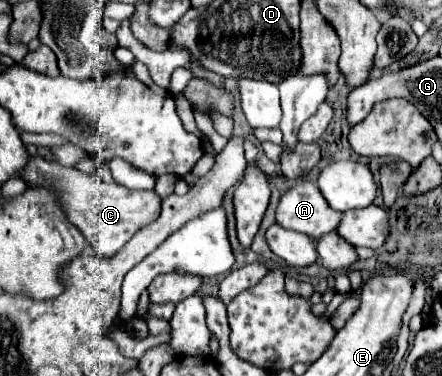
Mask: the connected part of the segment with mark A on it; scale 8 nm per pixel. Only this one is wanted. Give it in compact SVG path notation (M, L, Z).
M300 179L298 185L294 185L294 187L280 199L280 205L278 205L278 209L276 209L276 221L278 221L280 227L306 233L308 237L312 237L312 239L316 239L316 241L318 241L320 237L324 237L326 233L336 231L340 219L342 219L342 213L330 209L330 205L328 205L326 199L322 197L318 185L312 183L312 181L306 181L306 179Z

